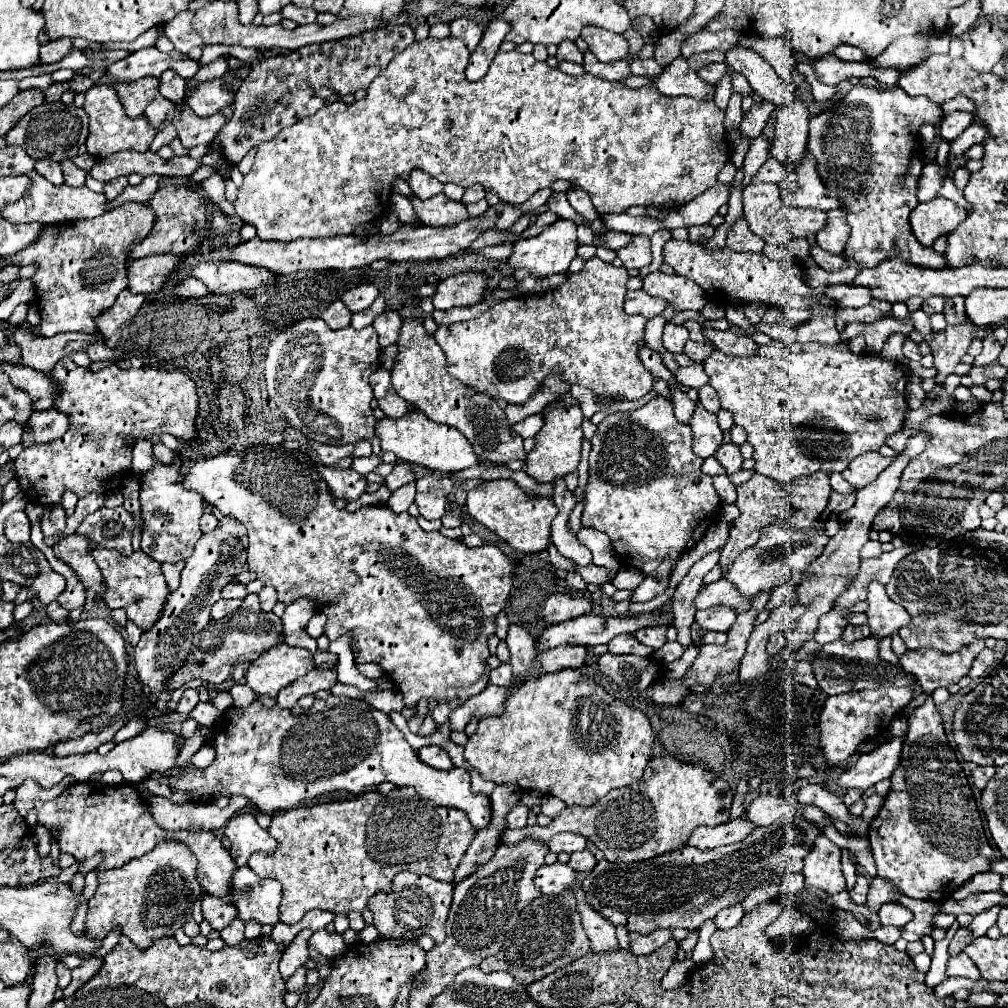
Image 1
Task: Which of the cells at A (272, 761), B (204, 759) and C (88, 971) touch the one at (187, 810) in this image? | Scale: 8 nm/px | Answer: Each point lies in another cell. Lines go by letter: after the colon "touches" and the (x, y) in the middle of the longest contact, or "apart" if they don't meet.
A: touches (244, 798)
B: apart
C: apart

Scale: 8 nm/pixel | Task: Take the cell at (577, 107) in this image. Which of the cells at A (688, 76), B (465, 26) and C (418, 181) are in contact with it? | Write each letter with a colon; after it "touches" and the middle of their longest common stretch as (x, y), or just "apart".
A: touches (680, 95)
B: touches (463, 41)
C: touches (428, 174)

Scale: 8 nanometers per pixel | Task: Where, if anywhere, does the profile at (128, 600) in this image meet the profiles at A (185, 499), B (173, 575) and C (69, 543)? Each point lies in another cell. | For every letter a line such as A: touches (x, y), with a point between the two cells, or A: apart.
A: touches (150, 556)
B: touches (165, 578)
C: touches (99, 571)

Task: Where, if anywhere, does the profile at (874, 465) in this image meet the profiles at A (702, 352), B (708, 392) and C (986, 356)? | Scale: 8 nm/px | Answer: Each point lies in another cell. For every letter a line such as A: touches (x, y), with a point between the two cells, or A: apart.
A: apart
B: apart
C: apart

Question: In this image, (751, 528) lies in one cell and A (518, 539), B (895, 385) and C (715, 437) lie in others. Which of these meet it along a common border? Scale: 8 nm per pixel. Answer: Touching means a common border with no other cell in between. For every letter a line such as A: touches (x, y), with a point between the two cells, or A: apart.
A: apart
B: touches (765, 475)
C: apart

